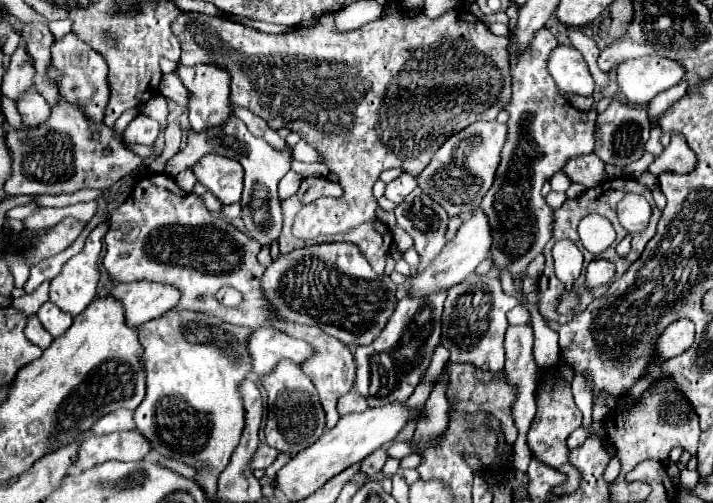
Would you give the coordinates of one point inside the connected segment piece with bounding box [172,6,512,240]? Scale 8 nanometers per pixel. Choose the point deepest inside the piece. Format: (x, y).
(387, 95)

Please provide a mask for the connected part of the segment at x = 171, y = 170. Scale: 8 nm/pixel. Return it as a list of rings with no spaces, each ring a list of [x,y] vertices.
[[[232,118],[228,124],[214,128],[214,130],[204,130],[200,134],[190,132],[188,138],[188,146],[184,150],[180,150],[178,154],[174,154],[168,162],[166,162],[166,174],[168,176],[176,176],[178,172],[182,172],[184,168],[194,166],[196,160],[200,160],[202,154],[208,152],[218,152],[224,156],[232,156],[234,160],[238,160],[244,168],[244,192],[242,192],[242,220],[246,226],[246,234],[260,242],[262,246],[270,246],[272,242],[278,240],[280,232],[282,232],[282,206],[280,206],[280,198],[278,198],[278,180],[290,170],[290,148],[284,152],[274,150],[266,140],[256,138],[254,134],[250,134],[250,130],[246,128],[246,124],[238,118]]]

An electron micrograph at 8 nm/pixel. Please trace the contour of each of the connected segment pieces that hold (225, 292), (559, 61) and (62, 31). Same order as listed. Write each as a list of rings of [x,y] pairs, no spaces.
[[[224,286],[216,292],[216,300],[226,308],[236,308],[242,304],[242,294],[232,286]]]
[[[558,46],[556,52],[552,52],[550,56],[548,72],[564,94],[574,94],[584,98],[594,94],[596,86],[594,78],[590,76],[588,64],[584,62],[582,54],[576,48]]]
[[[70,20],[52,21],[48,27],[55,38],[61,38],[71,32],[72,23]]]

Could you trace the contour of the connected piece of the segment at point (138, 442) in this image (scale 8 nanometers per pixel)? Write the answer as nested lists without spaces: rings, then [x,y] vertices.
[[[138,430],[114,432],[108,436],[90,434],[84,438],[84,442],[80,446],[74,468],[88,470],[88,468],[94,468],[108,460],[124,460],[124,462],[142,460],[150,450],[152,450],[152,446]]]

